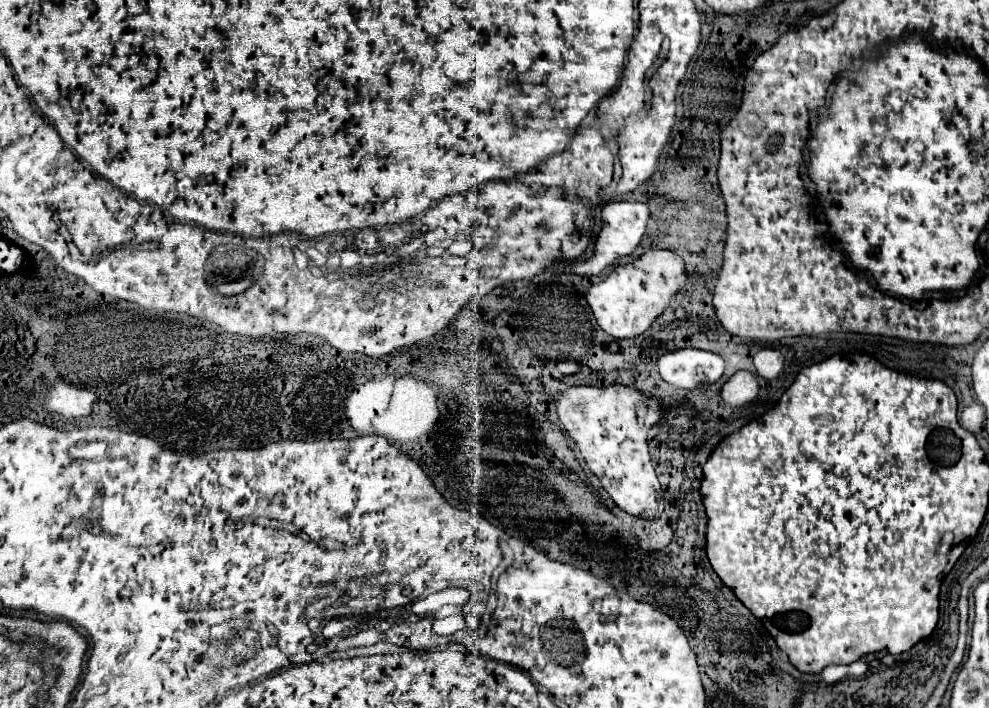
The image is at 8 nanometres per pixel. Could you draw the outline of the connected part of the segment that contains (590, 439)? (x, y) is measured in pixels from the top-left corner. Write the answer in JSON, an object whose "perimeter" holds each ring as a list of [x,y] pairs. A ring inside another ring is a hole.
{"perimeter":[[[578,386],[560,394],[556,400],[560,422],[564,430],[578,444],[588,468],[600,478],[612,500],[634,516],[660,516],[664,510],[664,494],[656,478],[652,460],[648,458],[646,432],[658,422],[660,406],[656,400],[646,398],[628,386],[588,388]],[[642,404],[642,414],[640,412]]]}

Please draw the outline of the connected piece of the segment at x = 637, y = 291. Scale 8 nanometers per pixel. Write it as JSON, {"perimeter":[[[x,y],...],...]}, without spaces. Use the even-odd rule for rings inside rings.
{"perimeter":[[[648,250],[642,258],[620,264],[612,274],[600,282],[592,284],[586,292],[586,300],[598,320],[598,326],[616,340],[636,338],[644,334],[652,322],[668,308],[668,302],[676,298],[680,288],[688,282],[688,272],[684,260],[672,250]]]}

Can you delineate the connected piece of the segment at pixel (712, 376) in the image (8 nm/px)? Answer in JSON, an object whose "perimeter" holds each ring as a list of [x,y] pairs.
{"perimeter":[[[684,348],[660,356],[658,370],[662,380],[674,388],[708,388],[722,378],[724,360],[722,356],[708,350]]]}

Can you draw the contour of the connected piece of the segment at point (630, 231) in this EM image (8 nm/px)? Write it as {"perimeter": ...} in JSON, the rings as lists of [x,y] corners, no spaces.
{"perimeter":[[[610,202],[602,208],[602,220],[604,220],[604,224],[602,224],[600,236],[596,242],[594,256],[588,260],[580,260],[572,266],[572,270],[580,276],[588,276],[588,278],[600,276],[616,260],[630,256],[636,250],[636,246],[640,244],[640,238],[646,234],[646,224],[650,220],[650,208],[648,208],[648,204],[642,204],[642,202]]]}

